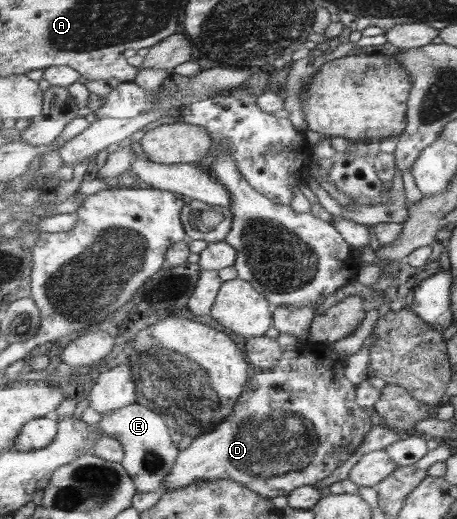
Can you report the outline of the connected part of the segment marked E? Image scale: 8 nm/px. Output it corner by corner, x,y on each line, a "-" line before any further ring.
136,401
122,409
115,409
101,415
100,421
96,422
95,426
105,431
106,435
122,442
125,458
121,464
128,470
130,477
135,480
137,491
152,493
163,485
181,452
172,441
172,433
176,430
172,428
163,414

